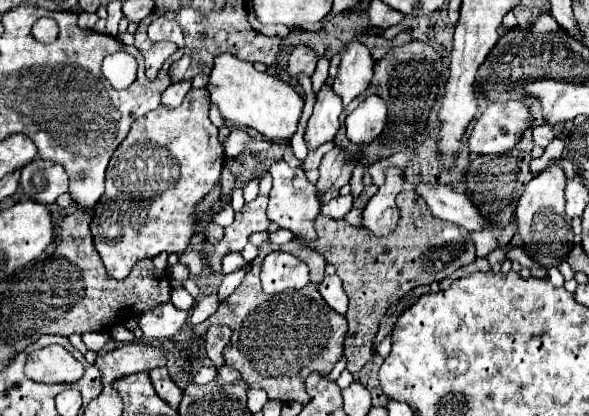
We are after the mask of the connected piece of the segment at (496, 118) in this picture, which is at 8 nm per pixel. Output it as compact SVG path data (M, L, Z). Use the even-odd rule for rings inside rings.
M491 103L471 129L469 151L477 155L507 153L517 145L529 121L529 109L521 103Z

